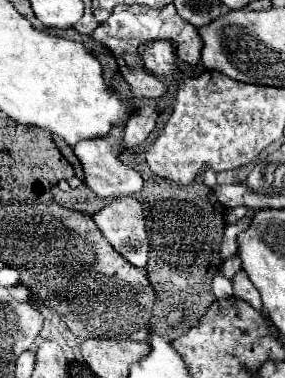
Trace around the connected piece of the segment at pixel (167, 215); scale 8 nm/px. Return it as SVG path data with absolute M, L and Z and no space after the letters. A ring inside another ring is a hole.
M133 147L125 149L123 161L141 173L145 185L143 191L139 191L135 197L141 199L145 207L145 227L149 235L149 263L147 263L147 275L149 283L155 289L157 301L155 301L155 313L151 319L151 335L163 335L165 339L177 339L187 329L195 327L207 311L207 307L215 301L211 293L211 281L219 271L221 257L219 257L219 245L225 229L225 207L217 203L213 191L203 183L203 179L197 175L195 181L187 187L179 183L171 183L167 179L159 179L145 161L145 149ZM167 305L187 305L191 311L191 317L177 329L169 329L165 323L165 307Z

